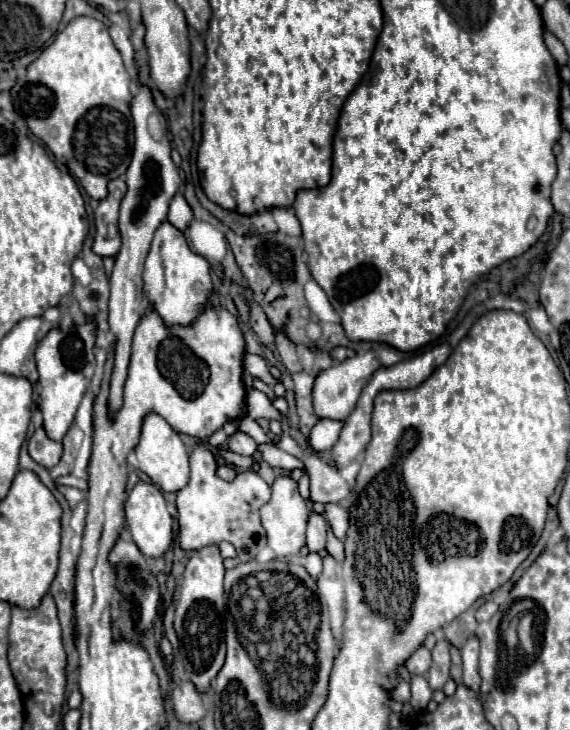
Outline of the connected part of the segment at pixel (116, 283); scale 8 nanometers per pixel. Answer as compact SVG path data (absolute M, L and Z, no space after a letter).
M137 22L137 28L133 30L131 42L135 46L135 66L137 66L137 86L139 94L133 98L131 114L135 124L135 148L133 158L127 168L127 194L121 202L121 218L119 218L119 230L123 236L121 252L115 258L115 268L111 274L111 300L109 300L109 328L115 338L115 350L113 350L113 372L109 382L109 418L115 416L115 412L123 404L123 384L127 380L127 368L129 368L129 356L131 356L131 342L133 332L141 318L141 302L143 302L143 264L145 256L149 252L149 244L153 240L155 230L165 222L167 208L175 192L181 188L181 176L177 172L177 166L171 160L171 146L165 138L165 118L161 116L159 108L153 104L151 92L145 84L149 78L149 66L147 66L147 52L143 44L145 28L141 22Z

